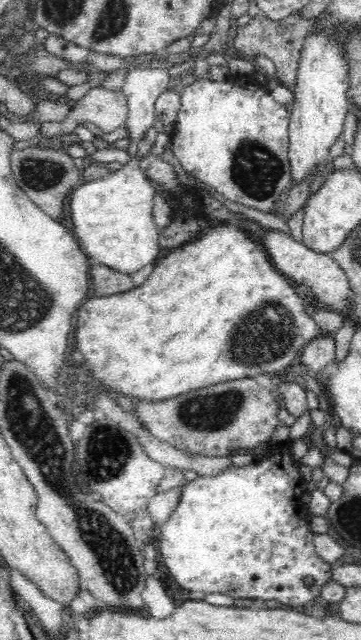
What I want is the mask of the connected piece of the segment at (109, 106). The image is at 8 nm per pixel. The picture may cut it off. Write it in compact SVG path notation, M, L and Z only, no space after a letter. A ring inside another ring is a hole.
M95 87L76 101L68 110L65 119L41 123L39 137L53 137L64 133L74 133L77 123L89 121L103 132L111 132L125 125L128 103L125 94L114 93L103 87Z

